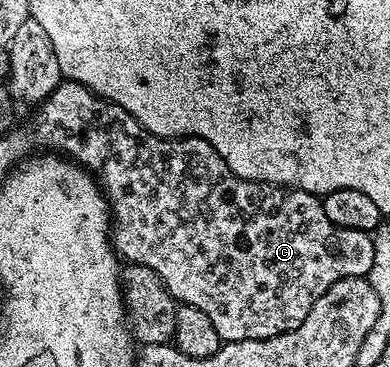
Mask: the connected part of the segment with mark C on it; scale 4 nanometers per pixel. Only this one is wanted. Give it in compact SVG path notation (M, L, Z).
M63 80L59 82L57 88L53 90L50 95L40 104L38 115L34 118L34 138L42 145L42 148L49 148L54 152L61 152L65 157L75 161L79 166L85 166L91 174L95 175L109 201L110 209L112 211L112 241L123 259L126 258L130 264L137 264L139 266L147 266L152 268L152 272L156 272L162 277L162 282L165 283L170 295L174 297L179 303L187 306L195 306L200 308L200 312L204 312L208 316L208 320L212 320L212 324L216 324L216 332L222 337L223 342L239 342L240 340L264 340L271 338L277 334L283 334L289 330L295 330L301 322L306 319L308 312L312 312L312 304L316 304L316 300L320 296L324 296L324 292L328 292L328 288L332 288L332 284L336 284L345 278L366 278L372 268L372 252L374 251L374 239L367 231L353 230L352 228L340 228L336 224L332 224L332 220L328 220L328 216L324 216L324 208L322 207L321 197L317 194L309 194L303 190L296 190L292 186L275 186L273 182L249 182L240 176L236 176L236 172L232 172L232 168L228 168L226 159L220 156L220 152L216 152L216 148L212 148L212 144L208 144L202 138L169 138L159 137L159 135L148 132L138 122L138 119L132 117L128 112L124 112L124 108L120 108L116 103L108 101L107 98L100 98L97 94L92 93L90 89L79 82L72 82Z

